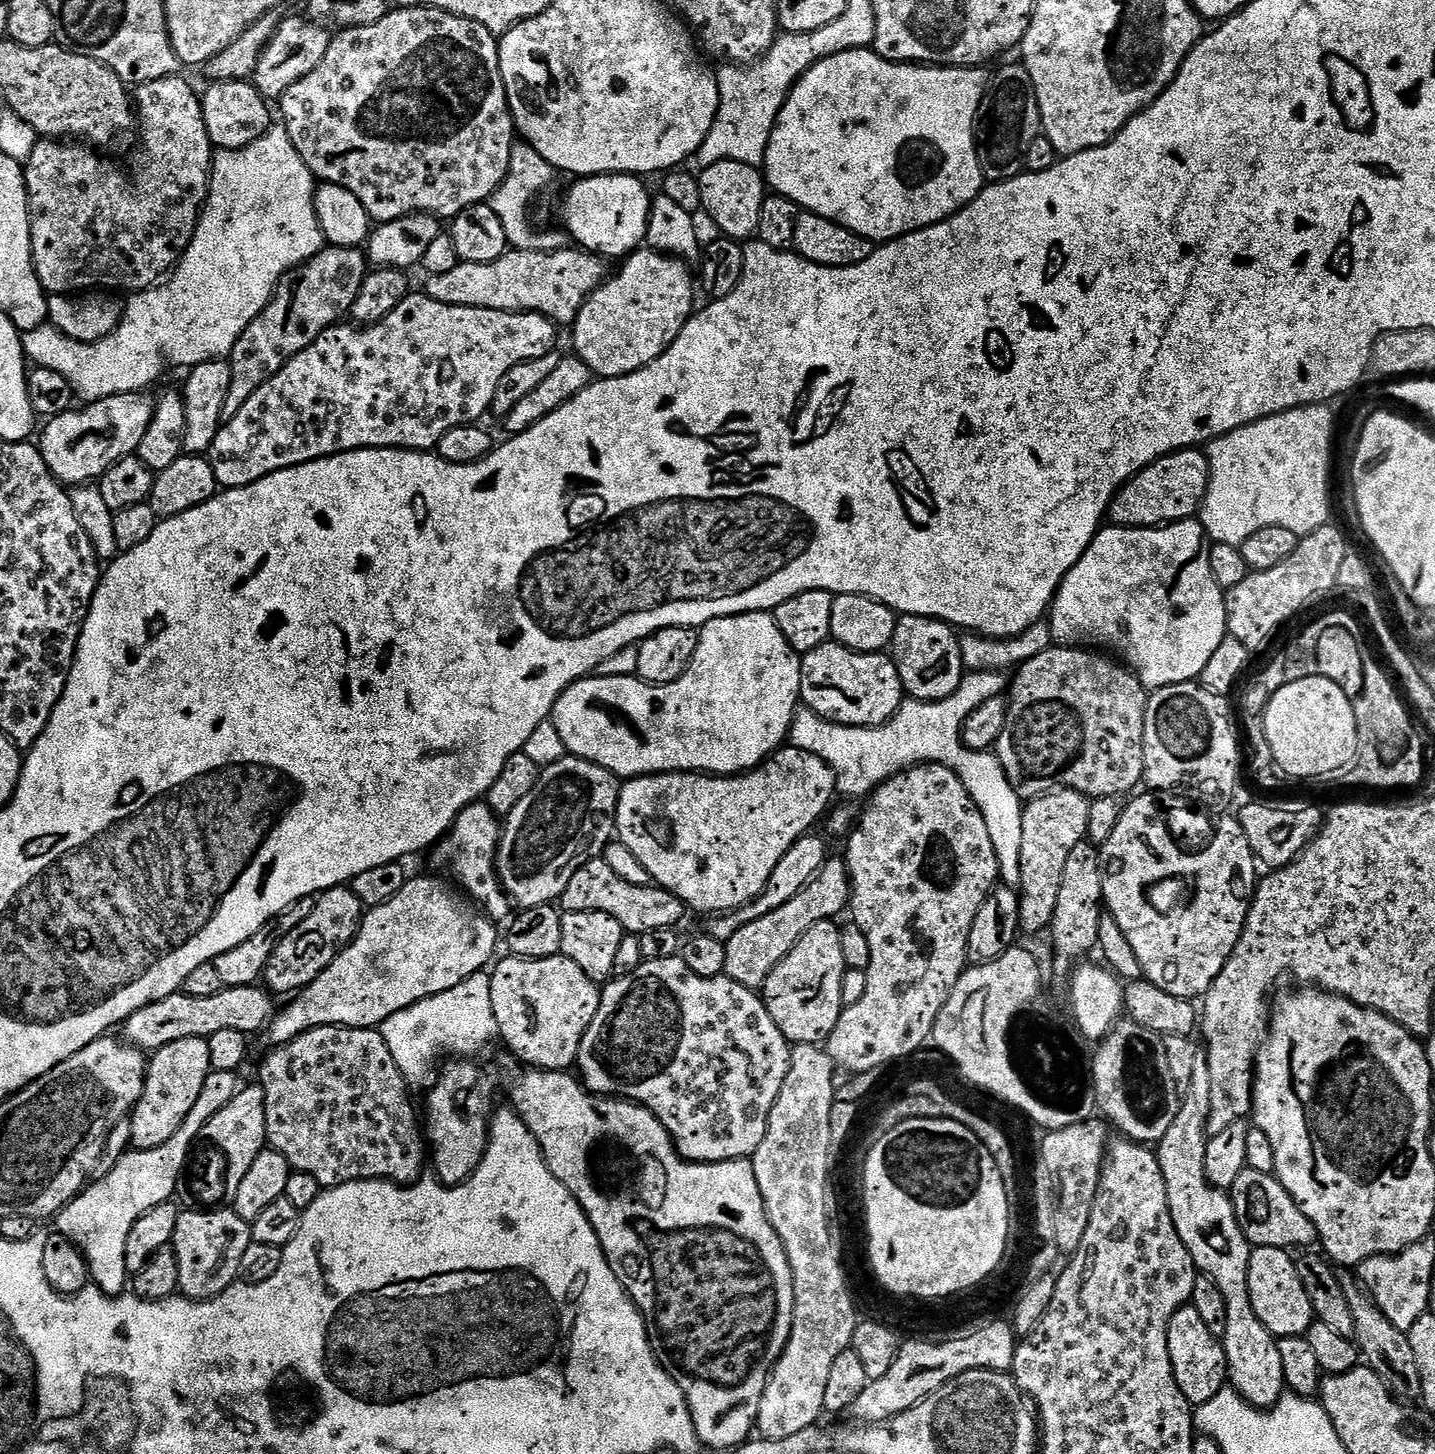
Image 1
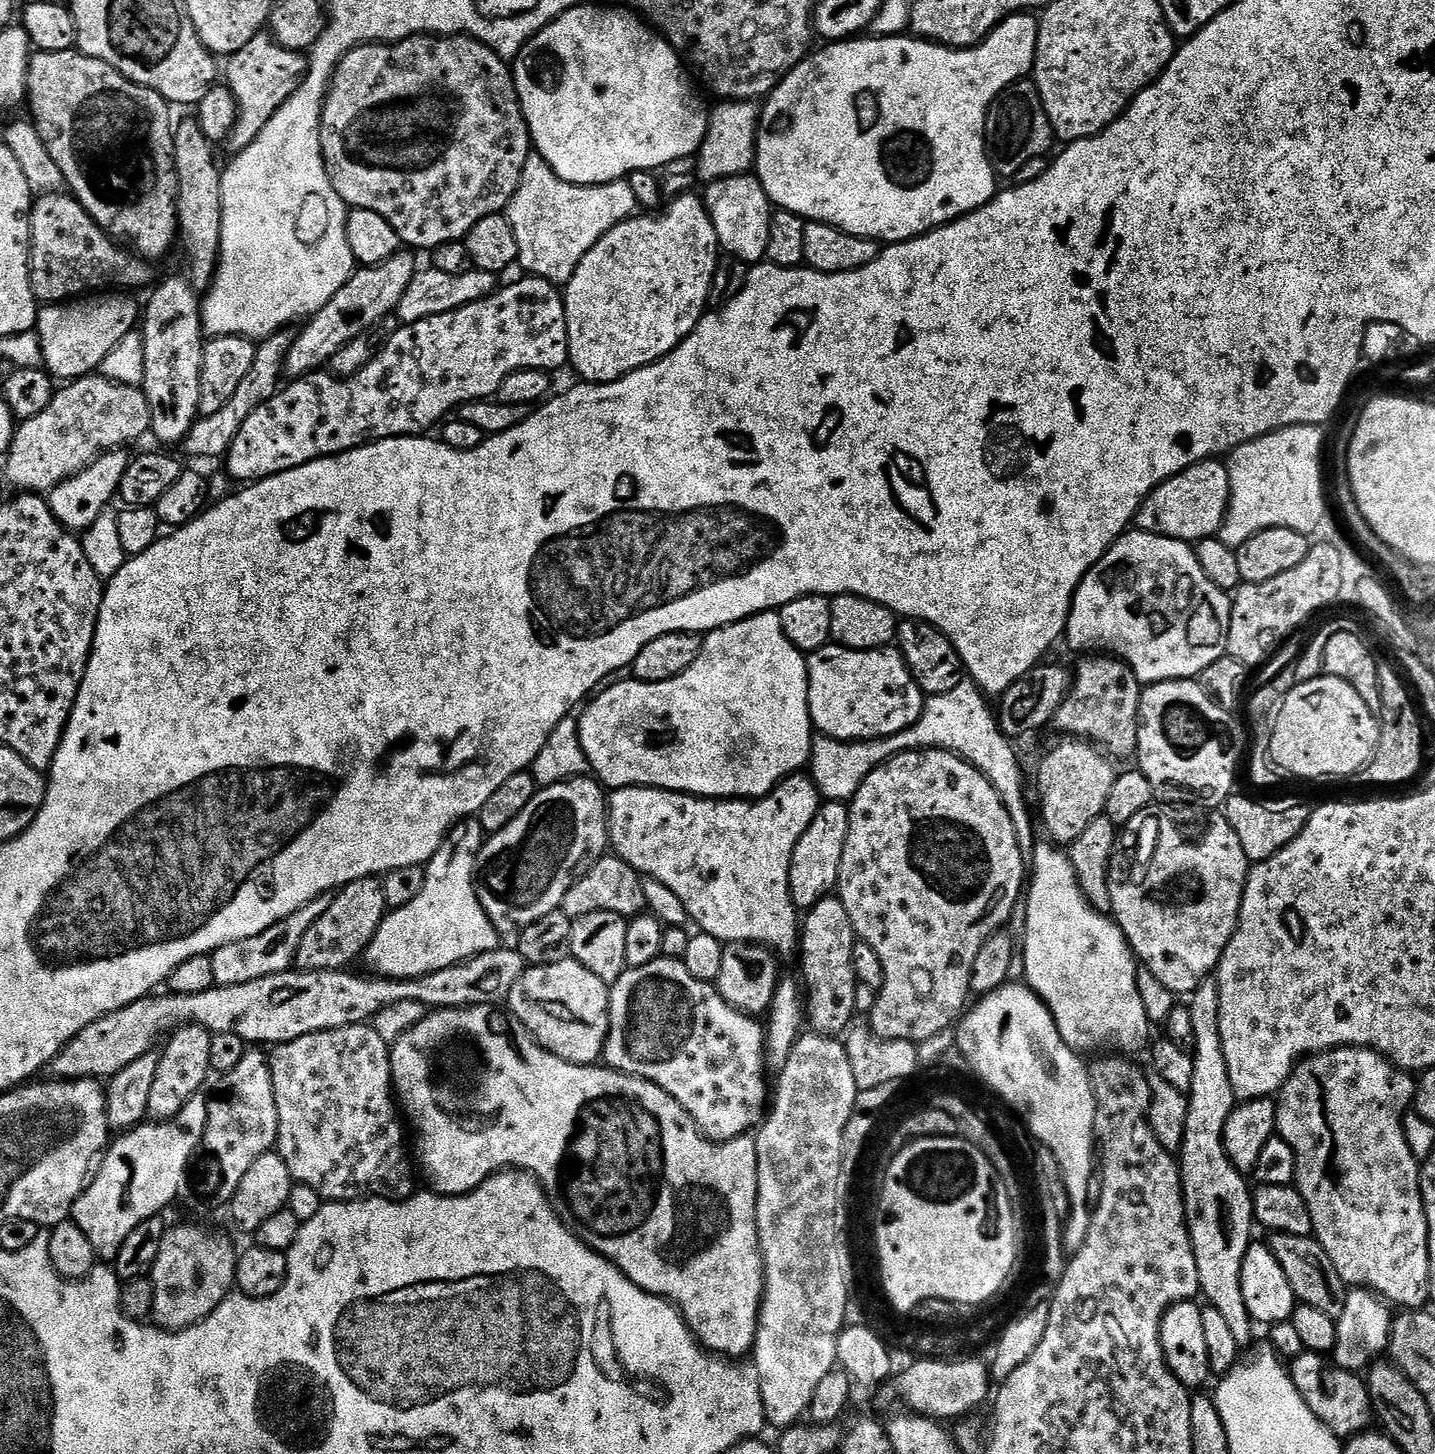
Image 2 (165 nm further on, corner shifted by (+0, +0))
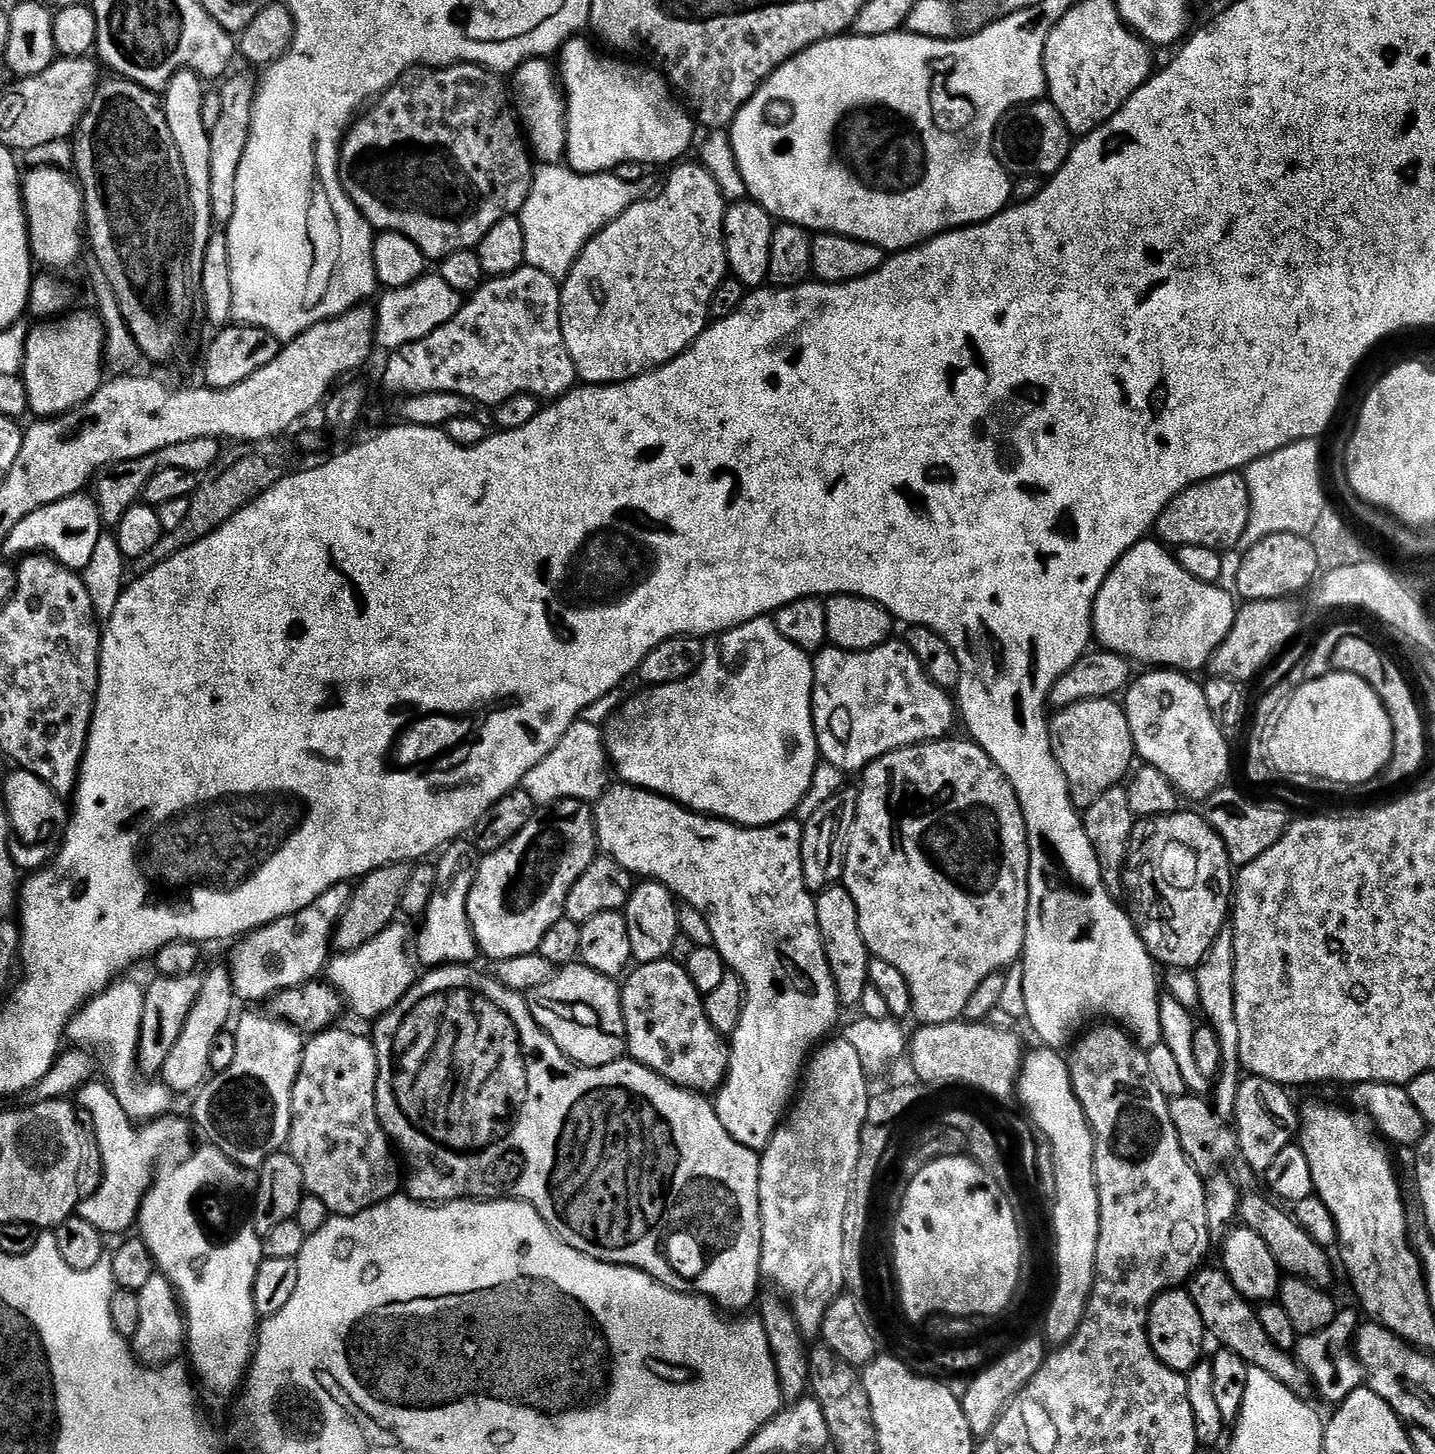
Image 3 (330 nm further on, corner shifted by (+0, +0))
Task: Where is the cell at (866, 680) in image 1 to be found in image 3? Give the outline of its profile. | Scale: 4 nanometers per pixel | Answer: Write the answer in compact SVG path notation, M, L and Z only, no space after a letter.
M889 639L888 643L880 644L876 648L871 648L865 652L844 652L840 648L825 646L815 653L814 663L812 666L812 721L816 727L816 744L820 747L821 757L827 763L838 766L845 774L863 773L869 764L873 764L878 758L882 758L886 754L890 754L899 748L909 748L915 744L930 744L933 740L942 740L949 735L948 732L952 728L952 723L958 720L958 708L945 689L940 688L934 682L930 682L930 678L926 674L926 670L922 670L922 666L918 662L918 658L914 658L914 654L909 650L907 644L899 639Z

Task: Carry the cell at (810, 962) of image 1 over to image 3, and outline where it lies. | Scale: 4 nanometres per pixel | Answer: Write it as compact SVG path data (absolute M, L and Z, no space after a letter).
M843 886L824 889L815 897L815 901L826 958L836 983L836 997L840 999L841 1005L859 1005L862 990L870 987L868 983L870 953L862 938L862 930L858 930L858 906L854 906L854 898L850 898L850 894Z

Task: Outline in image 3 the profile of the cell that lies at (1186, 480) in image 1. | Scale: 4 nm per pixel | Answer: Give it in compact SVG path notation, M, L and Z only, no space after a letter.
M1227 472L1198 482L1186 491L1178 493L1168 503L1166 510L1162 510L1155 522L1154 532L1168 546L1206 546L1219 549L1220 544L1235 545L1239 541L1249 518L1248 483L1240 472Z

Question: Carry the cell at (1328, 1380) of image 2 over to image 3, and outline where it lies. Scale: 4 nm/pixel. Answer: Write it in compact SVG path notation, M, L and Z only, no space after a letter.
M1204 1266L1193 1272L1191 1280L1186 1285L1188 1297L1194 1302L1194 1306L1198 1306L1198 1314L1202 1314L1205 1333L1211 1339L1213 1336L1220 1348L1230 1349L1251 1367L1266 1370L1270 1378L1278 1378L1278 1382L1282 1382L1282 1386L1289 1388L1295 1396L1311 1401L1314 1389L1307 1370L1301 1366L1292 1352L1284 1352L1278 1346L1274 1346L1274 1342L1270 1342L1266 1330L1262 1330L1257 1309L1236 1289L1234 1282L1230 1282L1223 1267L1208 1267Z

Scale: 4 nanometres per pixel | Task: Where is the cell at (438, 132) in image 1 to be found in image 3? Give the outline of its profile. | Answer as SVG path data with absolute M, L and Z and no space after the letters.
M449 64L446 68L417 66L403 72L367 111L357 115L348 131L344 133L344 141L340 143L340 181L344 193L352 199L354 206L366 217L373 229L402 234L410 238L410 242L414 242L414 246L418 246L418 250L422 250L422 254L429 261L439 262L443 256L454 254L454 250L475 249L490 230L490 226L494 226L494 222L502 222L502 218L519 213L532 189L534 160L518 123L509 89L505 81L503 84L500 80L503 79L497 73L490 72L478 64Z

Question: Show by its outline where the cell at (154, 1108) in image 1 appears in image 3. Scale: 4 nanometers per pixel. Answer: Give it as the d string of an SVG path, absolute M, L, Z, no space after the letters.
M227 967L212 968L209 972L205 971L203 977L202 994L198 994L198 1002L194 1002L194 1010L190 1010L190 1018L186 1018L186 1026L182 1026L182 1035L178 1042L174 1042L174 1050L170 1050L170 1058L166 1058L162 1073L162 1082L173 1094L192 1094L204 1087L212 1072L210 1045L214 1043L214 1038L218 1038L218 1034L229 1027L233 1019L232 1004L237 1003L237 998Z

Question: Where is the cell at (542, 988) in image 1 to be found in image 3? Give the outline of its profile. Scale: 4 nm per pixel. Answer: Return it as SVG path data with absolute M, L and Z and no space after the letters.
M577 962L561 967L556 975L550 978L550 982L527 993L526 999L528 1009L531 1010L532 1017L536 1019L540 1029L564 1051L565 1056L573 1064L586 1068L597 1068L606 1066L615 1060L625 1059L628 1050L626 1022L620 1001L621 991L621 985L613 977L598 974L587 968L582 962Z

